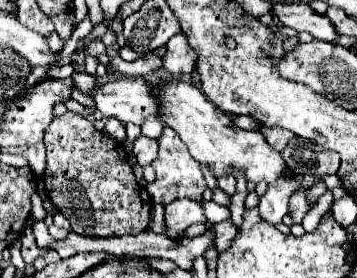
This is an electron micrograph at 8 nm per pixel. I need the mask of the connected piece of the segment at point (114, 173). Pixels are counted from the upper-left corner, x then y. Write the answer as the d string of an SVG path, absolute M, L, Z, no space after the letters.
M74 112L56 116L44 134L46 142L46 194L54 208L62 212L76 234L102 238L140 234L148 230L152 198L134 178L124 146L98 132L92 122Z

